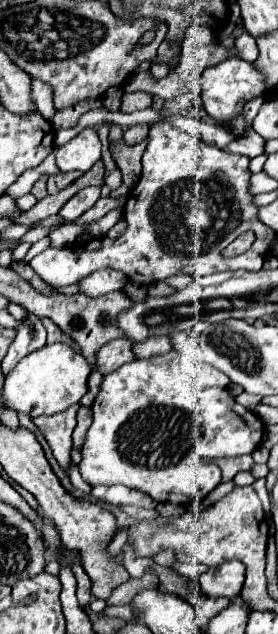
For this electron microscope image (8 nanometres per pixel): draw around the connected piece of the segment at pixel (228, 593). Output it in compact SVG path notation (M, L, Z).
M226 561L218 567L210 567L204 575L198 577L198 581L206 595L234 599L242 591L244 575L246 565L242 561Z

